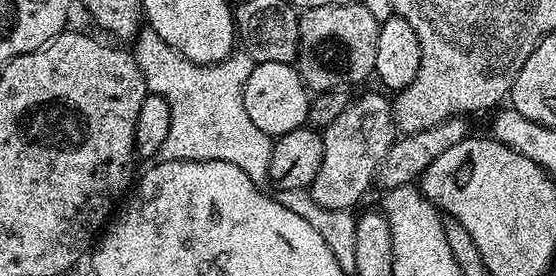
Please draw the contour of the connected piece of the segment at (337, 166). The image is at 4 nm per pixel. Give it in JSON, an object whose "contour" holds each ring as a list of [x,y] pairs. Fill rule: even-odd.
{"contour":[[[362,94],[355,102],[349,101],[344,112],[321,131],[324,161],[308,191],[316,204],[329,210],[353,211],[354,205],[369,192],[370,185],[375,185],[380,164],[394,147],[396,137],[392,102],[382,94]]]}

